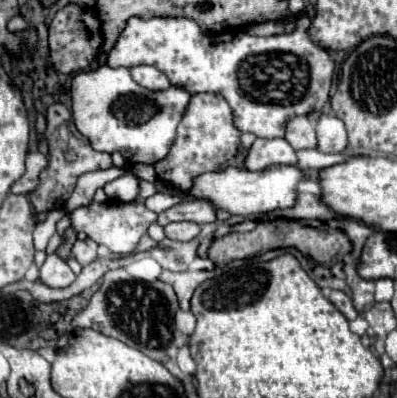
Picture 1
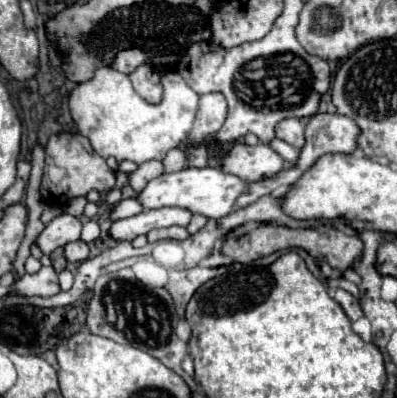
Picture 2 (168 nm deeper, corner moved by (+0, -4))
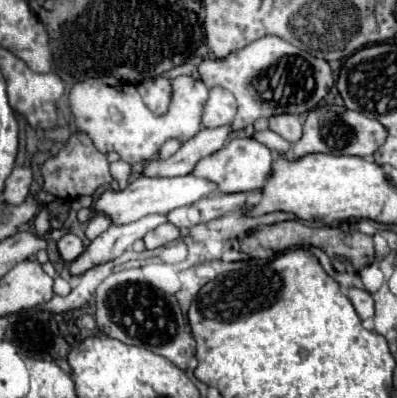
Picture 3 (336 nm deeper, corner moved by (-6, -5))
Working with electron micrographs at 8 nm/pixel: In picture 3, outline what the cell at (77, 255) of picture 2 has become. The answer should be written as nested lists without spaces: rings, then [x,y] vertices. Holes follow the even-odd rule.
[[[69,232],[67,236],[61,236],[57,240],[57,248],[59,248],[59,254],[61,254],[61,258],[65,262],[73,262],[81,254],[81,250],[83,250],[83,240]]]

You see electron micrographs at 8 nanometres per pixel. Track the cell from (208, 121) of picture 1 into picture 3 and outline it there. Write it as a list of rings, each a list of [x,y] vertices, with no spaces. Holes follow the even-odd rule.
[[[219,86],[211,88],[209,100],[203,110],[203,126],[205,128],[219,128],[219,126],[231,124],[235,118],[235,110],[237,110],[235,96],[229,90],[219,88]]]

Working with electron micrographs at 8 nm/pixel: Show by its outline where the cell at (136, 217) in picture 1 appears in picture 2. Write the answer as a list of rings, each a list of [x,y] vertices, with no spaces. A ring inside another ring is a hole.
[[[67,213],[59,215],[51,223],[47,223],[45,231],[37,239],[37,245],[41,247],[41,251],[45,255],[49,255],[57,247],[63,247],[63,245],[67,245],[71,241],[79,241],[81,229],[83,229],[81,219],[77,219],[73,215],[67,215]]]

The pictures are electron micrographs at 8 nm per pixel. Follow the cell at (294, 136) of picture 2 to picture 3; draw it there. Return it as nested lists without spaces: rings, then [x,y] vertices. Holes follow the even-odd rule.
[[[279,114],[279,116],[271,116],[269,118],[269,128],[273,132],[277,132],[279,136],[283,136],[287,142],[297,142],[301,138],[301,122],[297,116],[293,114]]]

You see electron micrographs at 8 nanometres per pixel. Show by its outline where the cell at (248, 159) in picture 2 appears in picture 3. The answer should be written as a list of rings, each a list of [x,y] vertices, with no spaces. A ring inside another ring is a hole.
[[[233,138],[219,152],[199,160],[199,164],[193,168],[191,174],[203,176],[205,180],[215,180],[215,184],[219,184],[219,192],[223,192],[223,194],[249,192],[249,190],[260,189],[265,184],[265,180],[271,174],[271,162],[273,162],[273,154],[267,146],[263,146],[251,138]]]

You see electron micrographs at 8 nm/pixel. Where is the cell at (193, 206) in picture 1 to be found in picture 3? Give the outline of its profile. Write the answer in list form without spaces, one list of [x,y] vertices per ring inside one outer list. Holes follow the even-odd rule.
[[[151,214],[131,224],[109,226],[103,234],[99,234],[83,248],[83,252],[75,258],[75,262],[71,262],[69,266],[71,276],[81,276],[83,272],[99,264],[107,264],[119,258],[135,240],[143,238],[149,230],[155,230],[163,222],[167,222],[163,214]]]

